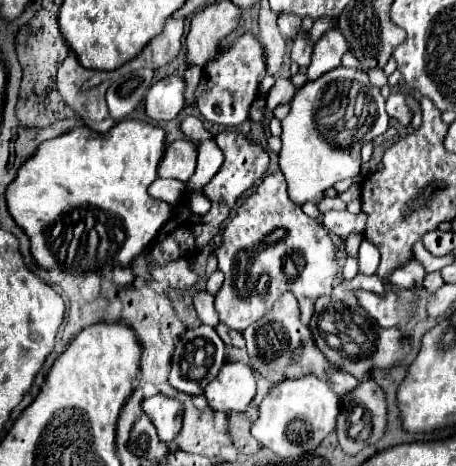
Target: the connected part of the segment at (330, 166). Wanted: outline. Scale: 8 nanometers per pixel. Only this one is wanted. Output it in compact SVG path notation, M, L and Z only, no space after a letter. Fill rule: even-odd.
M334 68L330 72L326 72L324 76L320 76L318 80L314 82L308 82L304 88L300 88L292 100L292 110L288 114L286 120L282 120L282 134L280 134L280 140L282 140L282 150L280 150L280 170L288 182L288 196L294 204L298 206L304 206L306 202L314 202L314 204L320 204L324 198L326 198L326 190L334 188L336 182L344 180L344 178L352 178L352 176L358 176L360 174L360 148L362 144L366 142L374 142L376 136L384 134L388 130L388 114L384 110L384 96L380 94L380 88L376 88L370 80L368 80L368 74L362 72L362 70L354 70L354 68ZM356 94L362 94L364 96L364 118L374 118L372 120L372 126L366 130L364 134L364 140L358 140L354 144L354 148L336 148L334 144L330 144L328 140L324 140L320 134L318 134L318 128L316 128L316 106L318 104L324 104L324 102L342 102L342 96L356 96Z

